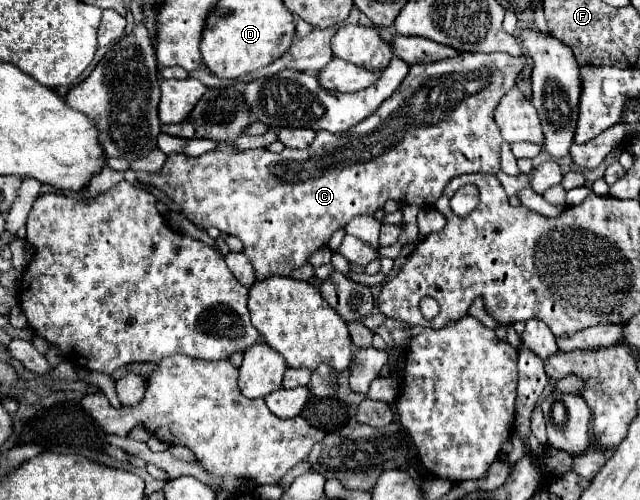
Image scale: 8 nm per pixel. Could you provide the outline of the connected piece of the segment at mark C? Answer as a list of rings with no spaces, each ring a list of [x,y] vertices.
[[[461,53],[453,59],[443,59],[443,61],[435,61],[435,63],[417,63],[409,69],[409,75],[405,77],[405,83],[401,85],[401,91],[397,91],[397,95],[393,95],[391,99],[387,99],[379,109],[377,115],[371,115],[369,119],[365,119],[365,123],[359,123],[349,135],[343,135],[339,139],[339,135],[329,135],[327,131],[317,131],[315,141],[311,143],[311,147],[307,149],[283,149],[279,155],[267,151],[267,149],[253,149],[253,151],[243,151],[237,153],[233,151],[233,147],[229,143],[219,143],[219,147],[215,151],[209,151],[201,157],[187,157],[187,155],[169,155],[165,161],[165,167],[161,173],[149,175],[149,173],[137,173],[137,177],[145,183],[153,183],[157,189],[161,189],[163,193],[167,193],[181,209],[183,215],[193,221],[195,225],[209,229],[209,227],[217,227],[223,235],[235,235],[243,241],[245,245],[245,255],[249,257],[249,261],[255,267],[257,273],[257,281],[265,281],[273,275],[281,275],[281,277],[289,277],[289,273],[297,267],[301,267],[303,263],[307,263],[309,255],[315,253],[317,249],[325,247],[333,235],[333,231],[343,229],[353,217],[357,215],[373,215],[377,209],[381,209],[385,205],[385,201],[395,199],[401,203],[409,203],[409,205],[417,205],[417,207],[433,207],[437,203],[437,199],[441,197],[441,191],[445,189],[445,185],[459,175],[465,173],[499,173],[501,167],[501,143],[503,137],[499,133],[499,127],[493,119],[493,111],[499,105],[501,97],[515,85],[519,73],[525,67],[525,57],[513,57],[507,53]]]

